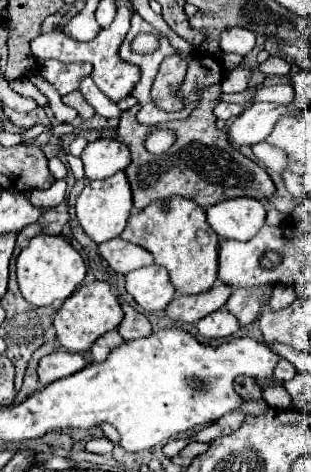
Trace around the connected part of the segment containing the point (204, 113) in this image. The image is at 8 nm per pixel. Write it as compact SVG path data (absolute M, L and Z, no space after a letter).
M209 85L201 89L197 107L191 111L187 119L163 123L163 129L177 131L177 141L165 155L151 155L145 151L143 141L149 133L145 125L139 125L135 113L139 111L139 103L121 113L121 123L115 133L115 141L125 143L131 151L131 165L125 169L131 191L133 191L133 205L135 209L145 209L149 203L157 199L167 199L171 195L181 195L187 199L197 201L203 209L237 197L253 197L259 201L269 201L275 195L275 185L271 185L271 177L263 167L255 161L241 155L227 139L225 131L219 131L215 125L213 107L219 103L221 85Z

